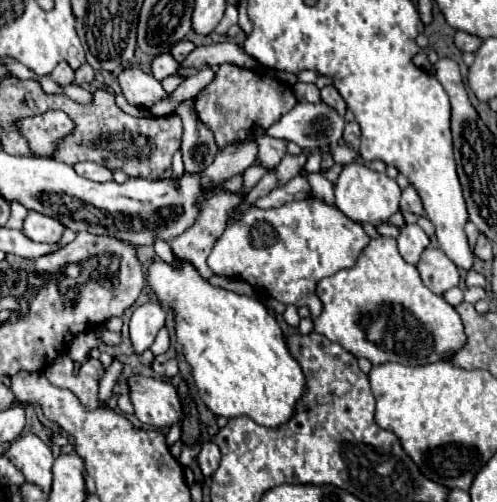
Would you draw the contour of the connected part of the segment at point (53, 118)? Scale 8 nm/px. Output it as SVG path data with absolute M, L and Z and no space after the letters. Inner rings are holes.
M51 110L41 116L19 120L17 126L23 132L23 136L29 140L31 150L39 156L47 156L53 152L55 144L71 132L73 120L65 112Z

